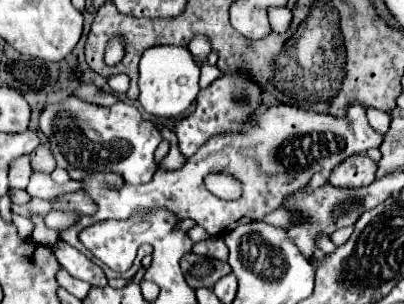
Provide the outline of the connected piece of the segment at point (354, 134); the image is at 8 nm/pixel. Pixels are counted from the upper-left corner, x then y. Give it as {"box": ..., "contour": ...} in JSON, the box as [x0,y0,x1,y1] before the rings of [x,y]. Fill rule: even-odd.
{"box":[60,103,384,279],"contour":[[[280,103],[270,107],[266,113],[258,115],[244,129],[244,133],[224,133],[224,135],[212,137],[186,161],[182,169],[168,171],[158,167],[156,175],[144,185],[120,185],[120,181],[114,181],[116,189],[108,189],[108,185],[104,185],[108,183],[108,179],[100,177],[100,173],[88,175],[88,179],[82,179],[82,191],[90,195],[92,201],[96,203],[96,213],[90,217],[80,217],[75,225],[68,227],[68,231],[64,231],[60,239],[80,249],[80,252],[102,268],[108,279],[112,277],[130,279],[140,269],[140,261],[143,257],[152,254],[152,246],[149,244],[140,246],[132,267],[126,273],[116,273],[90,255],[90,251],[78,241],[80,231],[100,219],[130,217],[136,209],[166,205],[178,217],[194,219],[200,227],[204,227],[212,235],[226,233],[226,231],[232,231],[238,223],[260,221],[266,213],[272,213],[274,209],[278,209],[286,195],[304,187],[316,171],[330,171],[342,159],[354,153],[366,153],[370,147],[380,147],[382,139],[384,137],[374,127],[370,127],[364,113],[364,105],[360,103],[348,105],[346,119]],[[220,171],[228,171],[232,177],[236,177],[242,183],[244,195],[240,199],[222,201],[206,189],[204,177],[208,173],[220,173]]]}

